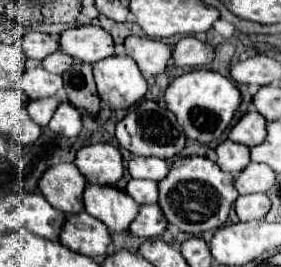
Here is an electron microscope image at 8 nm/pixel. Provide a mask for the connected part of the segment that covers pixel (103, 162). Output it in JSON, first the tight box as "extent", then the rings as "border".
{"extent":[76,143,124,185],"border":[[[108,143],[82,147],[76,153],[76,165],[86,181],[96,185],[114,185],[124,173],[120,151]]]}

